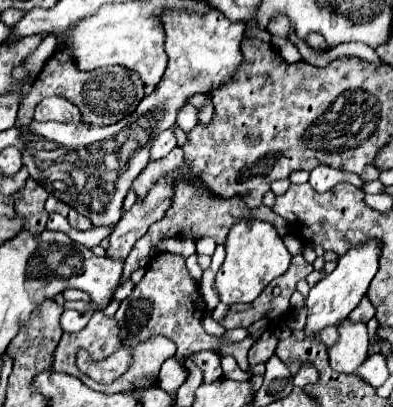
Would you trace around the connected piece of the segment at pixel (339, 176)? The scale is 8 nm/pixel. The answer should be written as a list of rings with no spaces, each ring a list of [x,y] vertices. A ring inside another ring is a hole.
[[[317,166],[317,168],[311,170],[311,176],[309,176],[309,184],[317,192],[325,192],[325,190],[329,190],[335,184],[341,184],[341,182],[349,182],[349,184],[353,184],[357,188],[363,184],[363,180],[357,174],[335,170],[335,168],[329,168],[329,166]]]

